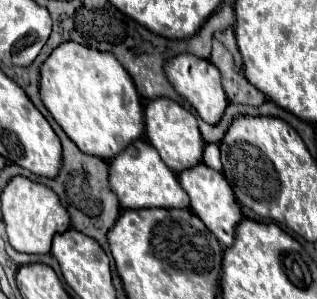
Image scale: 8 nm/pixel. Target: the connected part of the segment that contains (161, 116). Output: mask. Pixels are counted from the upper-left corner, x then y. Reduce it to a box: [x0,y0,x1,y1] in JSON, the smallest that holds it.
[144,97,204,173]

